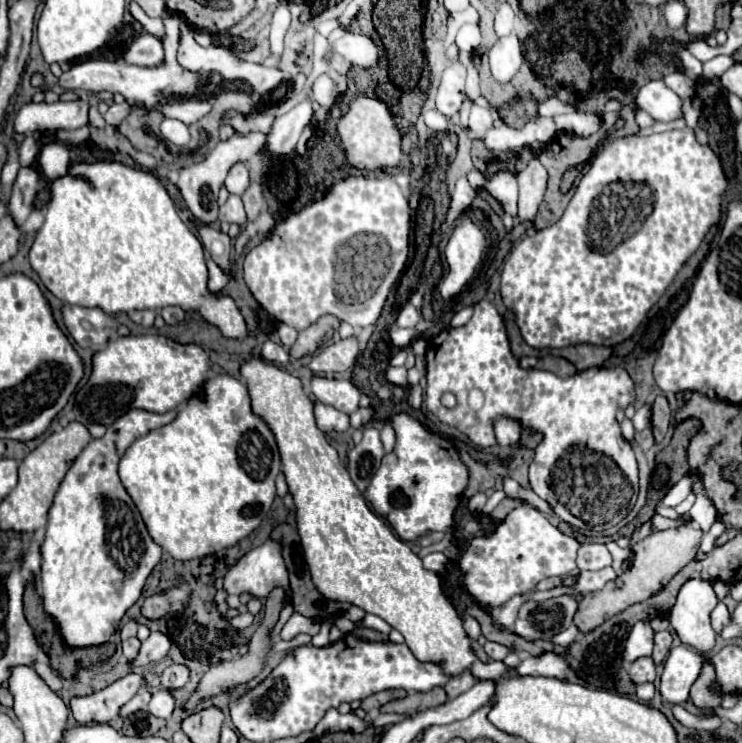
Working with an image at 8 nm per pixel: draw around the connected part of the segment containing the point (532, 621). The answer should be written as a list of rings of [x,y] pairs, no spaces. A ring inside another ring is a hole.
[[[561,595],[545,601],[527,599],[519,607],[517,621],[511,627],[511,633],[515,633],[525,641],[537,641],[537,639],[549,641],[573,623],[575,611],[577,601],[573,595]]]

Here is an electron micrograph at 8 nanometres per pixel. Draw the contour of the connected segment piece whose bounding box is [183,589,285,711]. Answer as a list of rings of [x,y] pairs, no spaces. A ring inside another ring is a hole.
[[[275,589],[275,591],[267,597],[265,617],[263,617],[261,625],[257,627],[257,631],[255,631],[255,635],[253,635],[253,639],[251,639],[249,653],[245,653],[245,655],[237,657],[237,659],[231,659],[231,661],[223,661],[223,663],[219,663],[217,667],[211,667],[211,669],[203,675],[203,679],[197,683],[195,691],[191,693],[191,697],[185,701],[185,705],[183,705],[185,711],[195,711],[197,705],[199,705],[201,701],[211,699],[211,697],[221,695],[221,693],[227,693],[227,691],[233,691],[237,685],[245,685],[245,683],[249,683],[249,681],[261,671],[261,667],[263,667],[263,663],[265,663],[267,645],[271,643],[271,639],[269,639],[269,631],[271,631],[271,627],[277,623],[277,619],[279,619],[279,609],[281,609],[283,603],[285,603],[285,595],[283,595],[283,591],[281,591],[281,589]]]

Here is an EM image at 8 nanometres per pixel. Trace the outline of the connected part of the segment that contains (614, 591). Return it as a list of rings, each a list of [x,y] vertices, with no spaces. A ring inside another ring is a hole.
[[[681,525],[663,531],[653,531],[649,537],[631,543],[633,555],[627,573],[619,575],[615,581],[609,581],[601,591],[583,595],[579,611],[575,615],[575,625],[579,627],[579,631],[587,633],[599,627],[603,621],[607,621],[607,617],[619,613],[619,609],[627,609],[627,605],[645,601],[647,597],[651,597],[651,593],[659,593],[659,589],[663,589],[663,585],[667,585],[667,581],[671,581],[671,577],[679,573],[679,569],[683,569],[697,555],[701,535],[703,535],[701,529],[695,529],[691,525]]]

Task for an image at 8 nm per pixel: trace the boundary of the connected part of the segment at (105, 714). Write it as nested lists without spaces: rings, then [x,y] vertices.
[[[129,673],[127,677],[117,679],[109,687],[83,695],[83,697],[73,697],[69,701],[73,717],[79,725],[91,725],[91,723],[109,723],[111,719],[117,717],[119,707],[125,705],[137,689],[143,687],[143,679],[137,673]]]

